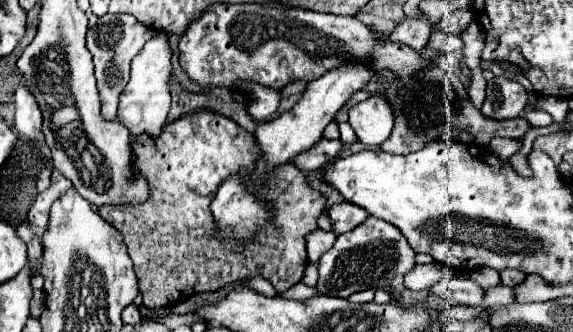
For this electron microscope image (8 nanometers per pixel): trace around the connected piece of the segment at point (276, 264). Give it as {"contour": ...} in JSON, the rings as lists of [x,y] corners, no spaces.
{"contour":[[[197,109],[193,113],[187,113],[161,129],[159,137],[133,137],[131,135],[131,151],[133,151],[133,167],[141,171],[149,185],[149,199],[141,205],[103,205],[97,209],[97,213],[109,221],[125,239],[129,257],[133,259],[135,273],[139,277],[139,291],[143,297],[143,305],[149,309],[159,307],[171,307],[179,301],[185,301],[187,297],[203,291],[217,291],[225,283],[241,281],[249,277],[265,277],[273,283],[277,293],[285,293],[295,283],[303,279],[307,261],[307,241],[305,237],[317,229],[317,219],[327,209],[327,197],[319,191],[315,191],[309,183],[305,173],[291,165],[283,165],[277,168],[277,173],[271,175],[271,181],[263,189],[257,189],[257,195],[269,203],[271,209],[275,209],[275,219],[271,225],[267,225],[259,235],[255,235],[255,241],[243,249],[243,251],[225,251],[223,245],[217,245],[213,241],[213,217],[209,211],[209,203],[215,197],[217,187],[221,181],[225,181],[229,175],[234,175],[241,169],[254,169],[255,159],[259,148],[255,145],[255,137],[239,127],[233,119],[211,111],[211,109]]]}

